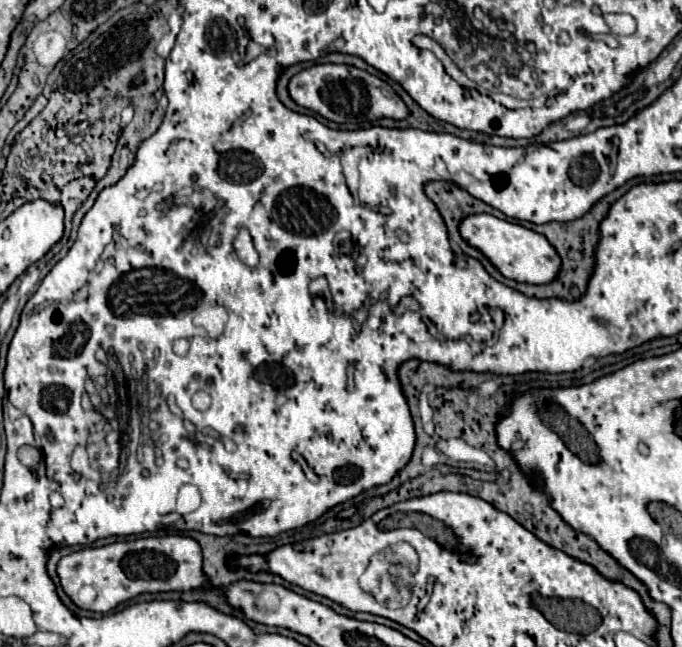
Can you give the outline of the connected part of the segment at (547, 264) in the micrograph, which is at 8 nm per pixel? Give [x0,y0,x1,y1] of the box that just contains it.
[460,214,562,284]

